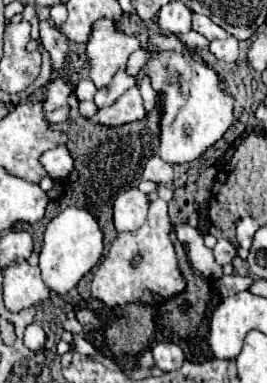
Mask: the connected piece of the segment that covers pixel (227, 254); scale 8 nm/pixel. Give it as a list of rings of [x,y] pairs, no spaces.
[[[220,238],[220,240],[216,242],[216,246],[214,246],[212,252],[214,252],[214,260],[216,260],[220,266],[230,264],[230,262],[234,260],[234,256],[236,256],[236,248],[234,248],[232,242],[226,240],[226,238]]]

